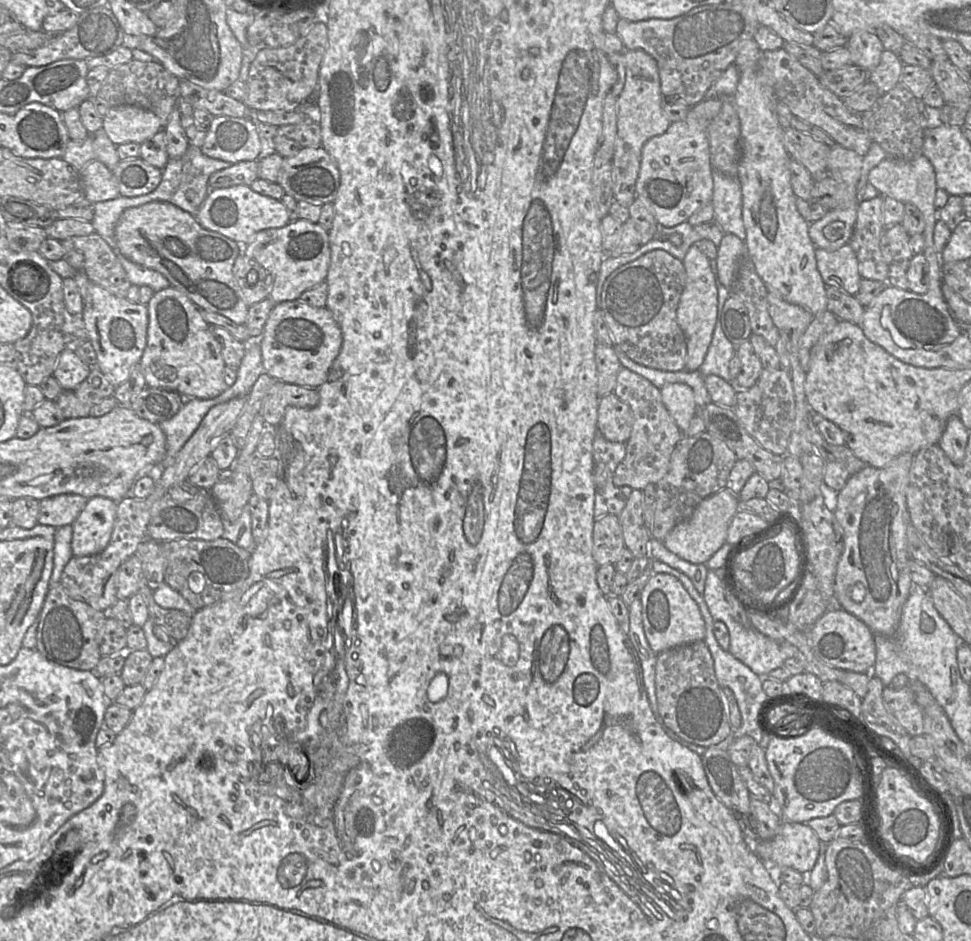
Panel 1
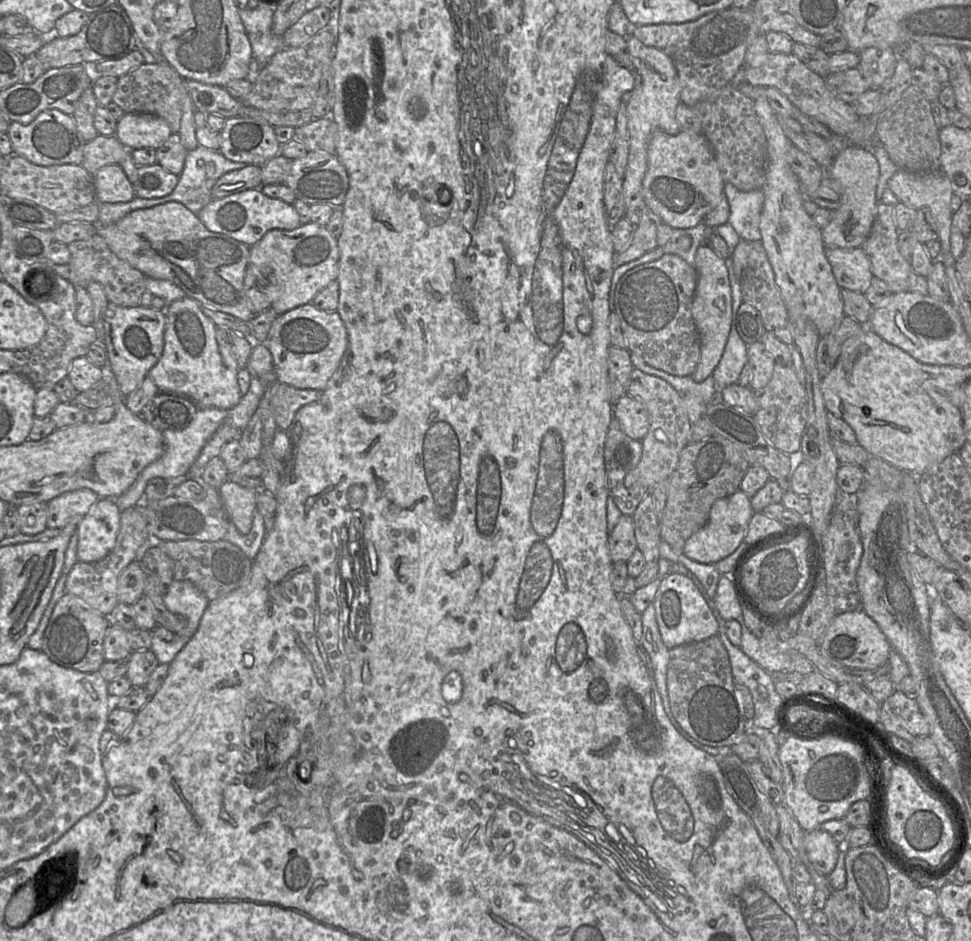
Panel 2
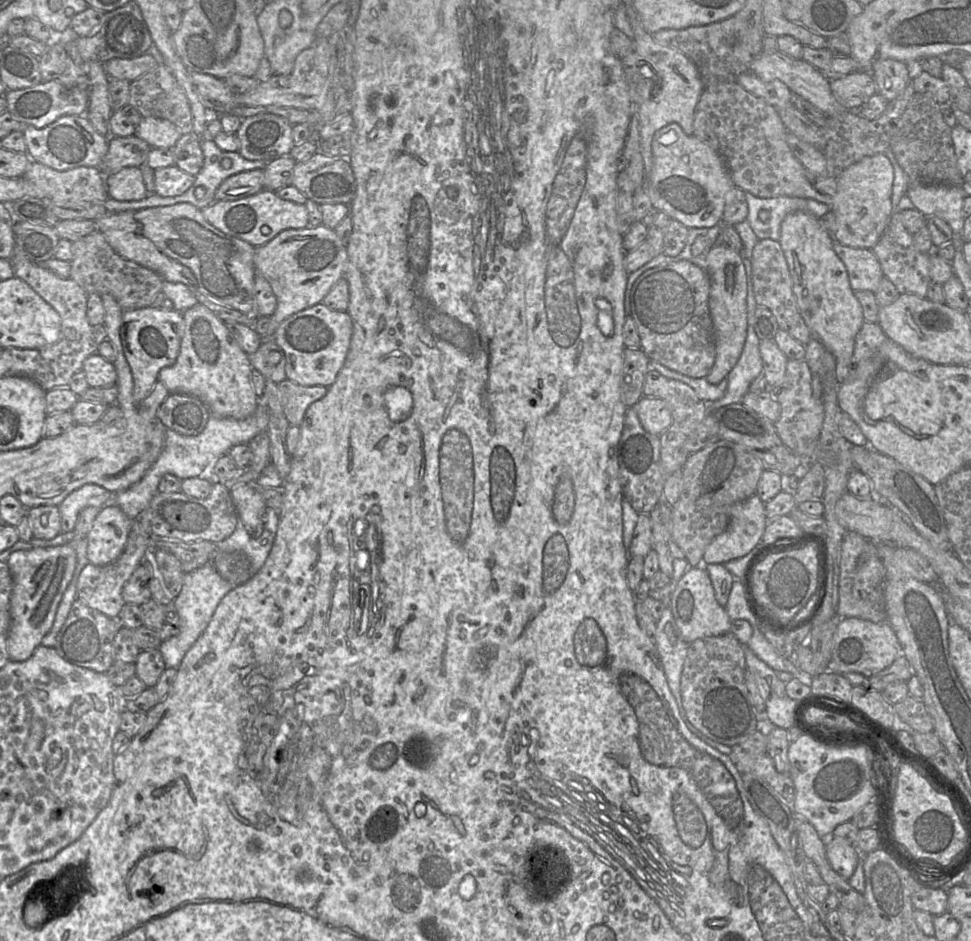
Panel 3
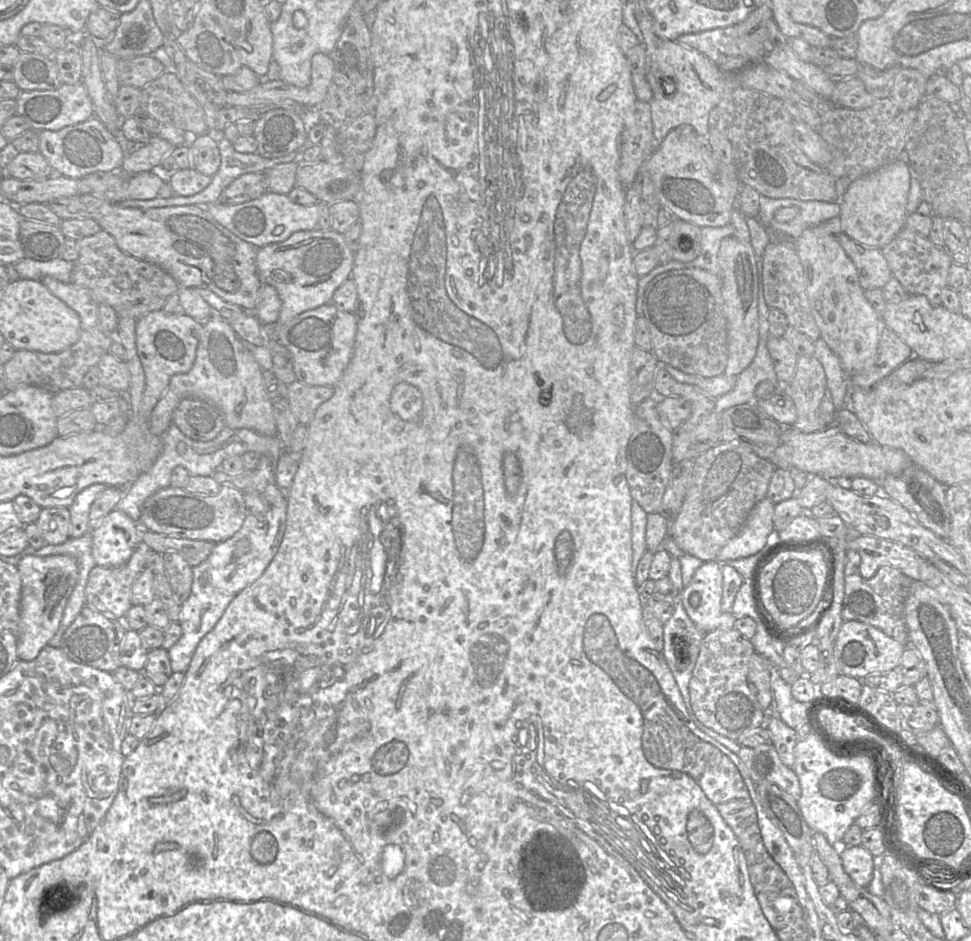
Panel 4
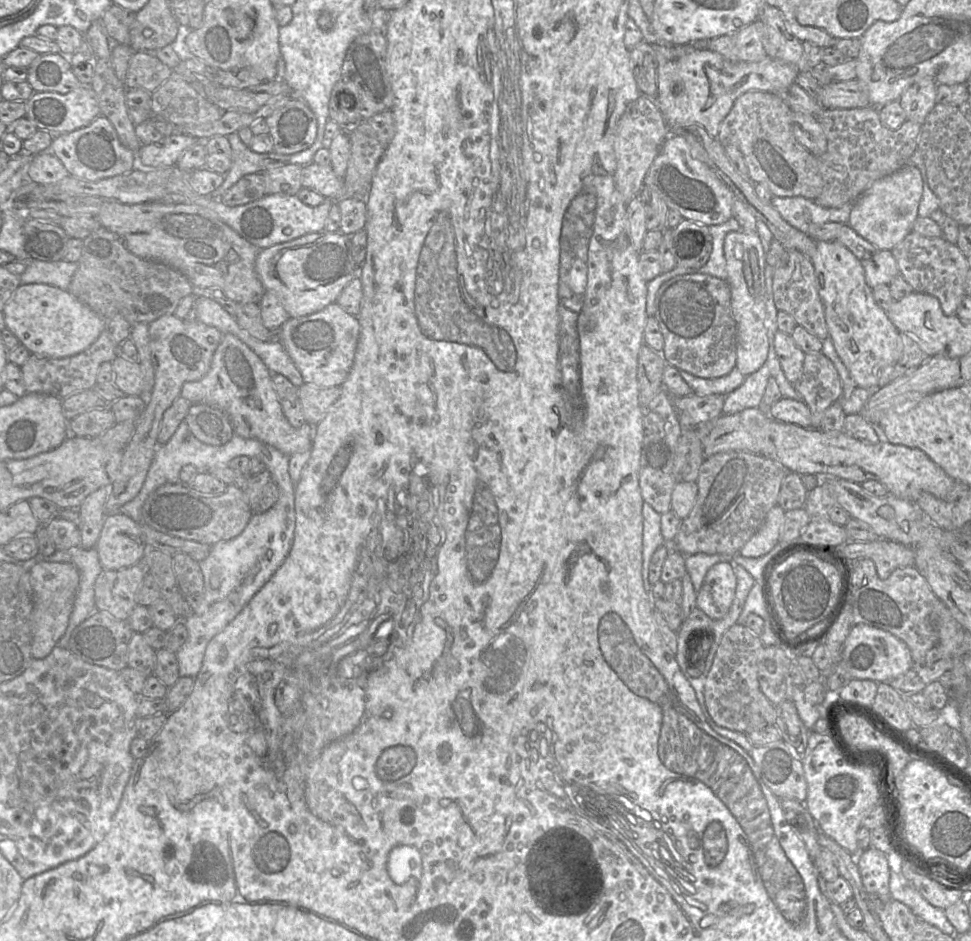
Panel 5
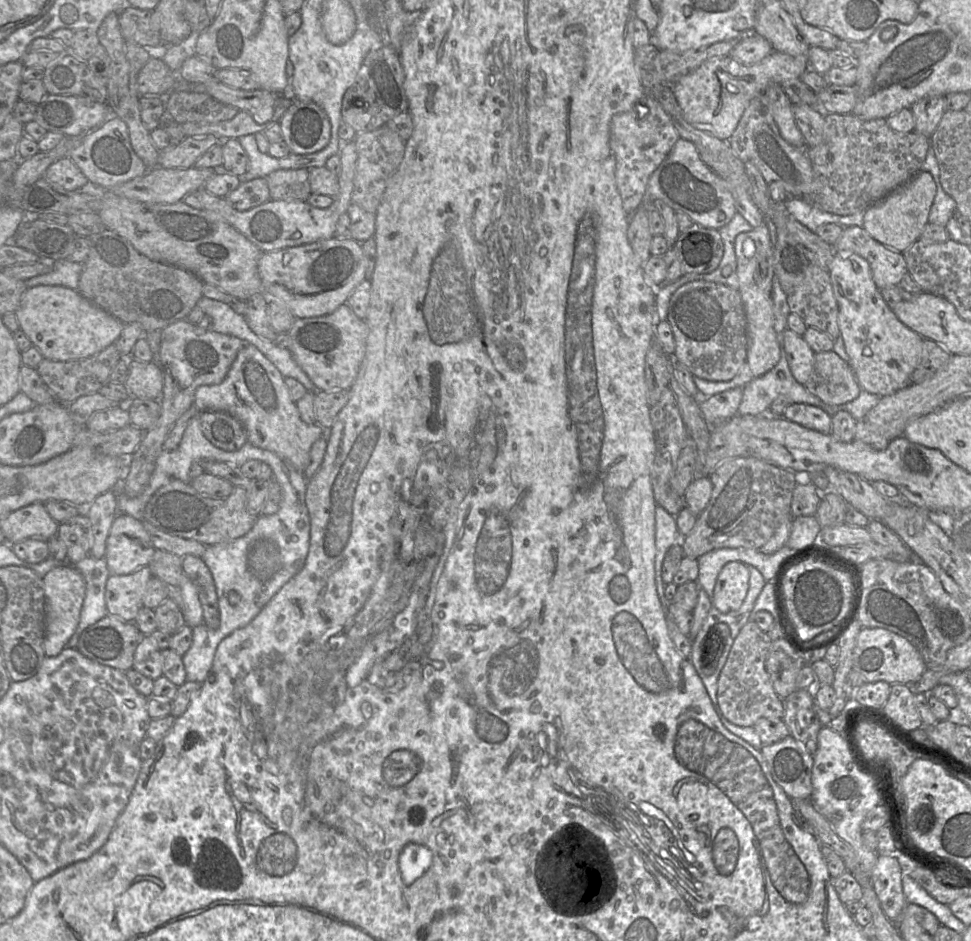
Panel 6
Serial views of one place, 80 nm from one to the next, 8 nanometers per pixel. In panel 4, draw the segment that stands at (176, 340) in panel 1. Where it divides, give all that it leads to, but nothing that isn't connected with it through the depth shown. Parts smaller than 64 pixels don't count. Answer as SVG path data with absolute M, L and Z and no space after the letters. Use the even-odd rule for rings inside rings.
M214 316L202 323L203 330L192 369L187 373L172 376L169 388L181 398L194 397L212 404L221 412L226 426L230 428L251 429L263 435L277 436L273 404L265 387L263 369L226 320Z

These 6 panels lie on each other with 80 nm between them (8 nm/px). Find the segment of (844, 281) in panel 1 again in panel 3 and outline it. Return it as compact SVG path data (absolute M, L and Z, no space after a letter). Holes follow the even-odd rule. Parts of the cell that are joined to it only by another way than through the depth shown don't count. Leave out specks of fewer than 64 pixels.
M838 242L834 243L833 248L847 269L851 288L854 291L875 292L884 276L873 251L869 248L845 246Z

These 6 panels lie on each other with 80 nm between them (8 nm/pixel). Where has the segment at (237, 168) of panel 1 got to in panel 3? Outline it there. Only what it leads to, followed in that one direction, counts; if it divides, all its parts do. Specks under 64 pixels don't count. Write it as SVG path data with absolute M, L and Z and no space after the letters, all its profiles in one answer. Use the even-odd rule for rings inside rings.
M264 169L241 172L224 180L215 193L217 201L234 201L254 195L264 187Z

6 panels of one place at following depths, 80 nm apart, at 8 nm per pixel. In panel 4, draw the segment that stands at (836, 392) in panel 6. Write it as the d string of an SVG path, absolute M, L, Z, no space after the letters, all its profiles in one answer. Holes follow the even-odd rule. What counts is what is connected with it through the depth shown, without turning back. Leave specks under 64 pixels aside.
M814 356L799 357L793 379L787 384L781 384L779 393L790 397L795 404L797 418L791 427L804 433L824 431L827 425L819 415L819 406L826 393L827 380L820 361Z

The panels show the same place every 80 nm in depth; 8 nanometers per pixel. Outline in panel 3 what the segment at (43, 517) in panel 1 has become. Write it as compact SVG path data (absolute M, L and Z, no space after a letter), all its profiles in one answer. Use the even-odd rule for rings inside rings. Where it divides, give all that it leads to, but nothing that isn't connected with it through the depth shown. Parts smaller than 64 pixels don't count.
M86 484L71 492L57 507L61 518L61 532L73 532L80 512L90 506L103 507L113 494L96 484Z

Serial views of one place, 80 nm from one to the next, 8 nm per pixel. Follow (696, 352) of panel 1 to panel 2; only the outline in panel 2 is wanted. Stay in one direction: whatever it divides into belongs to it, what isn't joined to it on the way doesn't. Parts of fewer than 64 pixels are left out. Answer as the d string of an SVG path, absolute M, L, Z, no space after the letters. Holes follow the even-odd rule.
M700 246L693 266L697 271L697 286L692 302L692 317L699 333L701 355L691 378L701 382L710 377L720 362L733 323L733 286L727 266L728 258L719 257L709 246Z

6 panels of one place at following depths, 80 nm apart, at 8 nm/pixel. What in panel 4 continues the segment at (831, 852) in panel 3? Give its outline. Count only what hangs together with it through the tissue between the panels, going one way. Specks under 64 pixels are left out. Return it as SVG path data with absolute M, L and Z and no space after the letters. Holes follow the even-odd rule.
M840 846L839 856L849 877L867 888L873 879L876 858L863 846Z

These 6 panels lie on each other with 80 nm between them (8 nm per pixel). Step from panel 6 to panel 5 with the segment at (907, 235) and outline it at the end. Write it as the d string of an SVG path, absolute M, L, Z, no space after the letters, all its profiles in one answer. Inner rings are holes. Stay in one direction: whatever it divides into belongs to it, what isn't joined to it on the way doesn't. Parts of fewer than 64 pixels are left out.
M912 164L903 166L875 181L851 204L847 225L877 248L891 251L913 231L914 222L919 217L923 185L923 178L917 167Z

